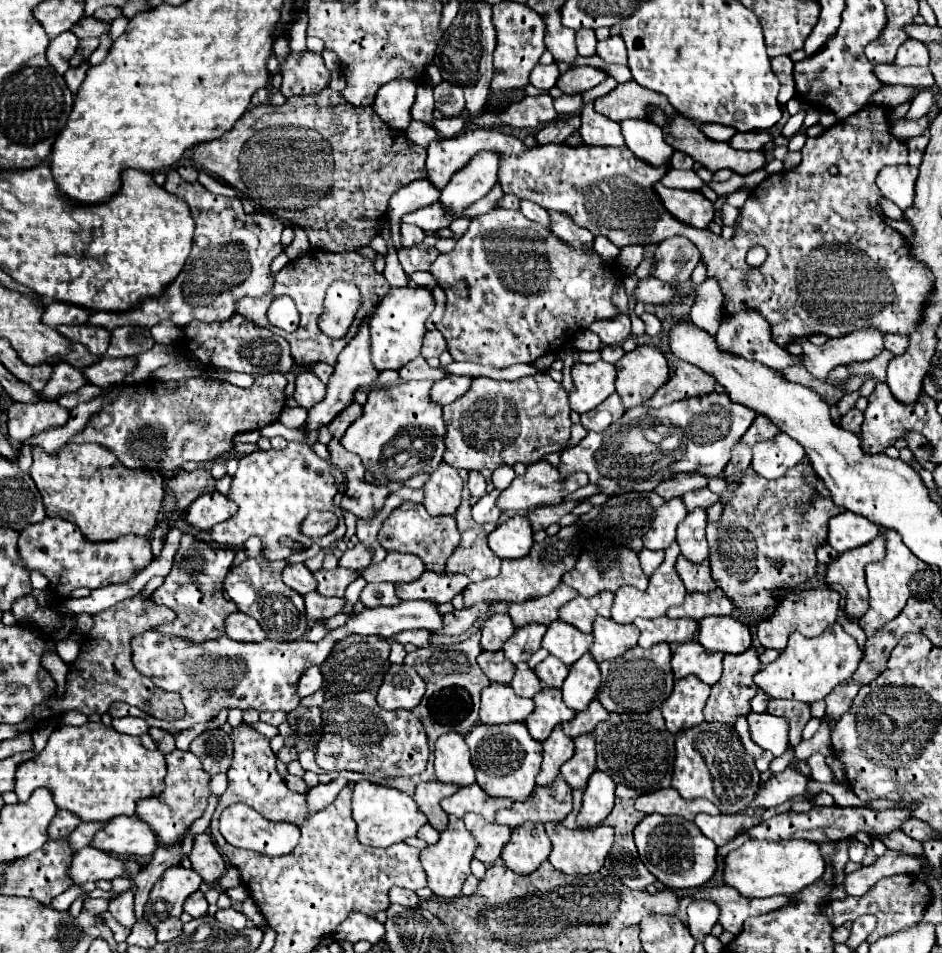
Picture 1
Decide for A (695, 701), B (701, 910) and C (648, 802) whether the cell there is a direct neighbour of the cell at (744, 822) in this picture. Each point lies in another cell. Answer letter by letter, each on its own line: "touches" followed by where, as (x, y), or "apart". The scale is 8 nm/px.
A: apart
B: apart
C: touches (706, 813)

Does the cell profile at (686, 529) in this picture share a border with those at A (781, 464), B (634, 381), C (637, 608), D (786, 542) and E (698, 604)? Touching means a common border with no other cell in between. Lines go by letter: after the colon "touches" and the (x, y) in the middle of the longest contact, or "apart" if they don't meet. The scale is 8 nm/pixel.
A: apart
B: apart
C: touches (678, 545)
D: touches (706, 540)
E: apart

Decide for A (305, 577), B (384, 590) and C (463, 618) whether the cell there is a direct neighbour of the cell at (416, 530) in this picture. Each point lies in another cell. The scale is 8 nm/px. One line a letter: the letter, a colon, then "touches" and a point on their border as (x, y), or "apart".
A: apart
B: apart
C: apart

